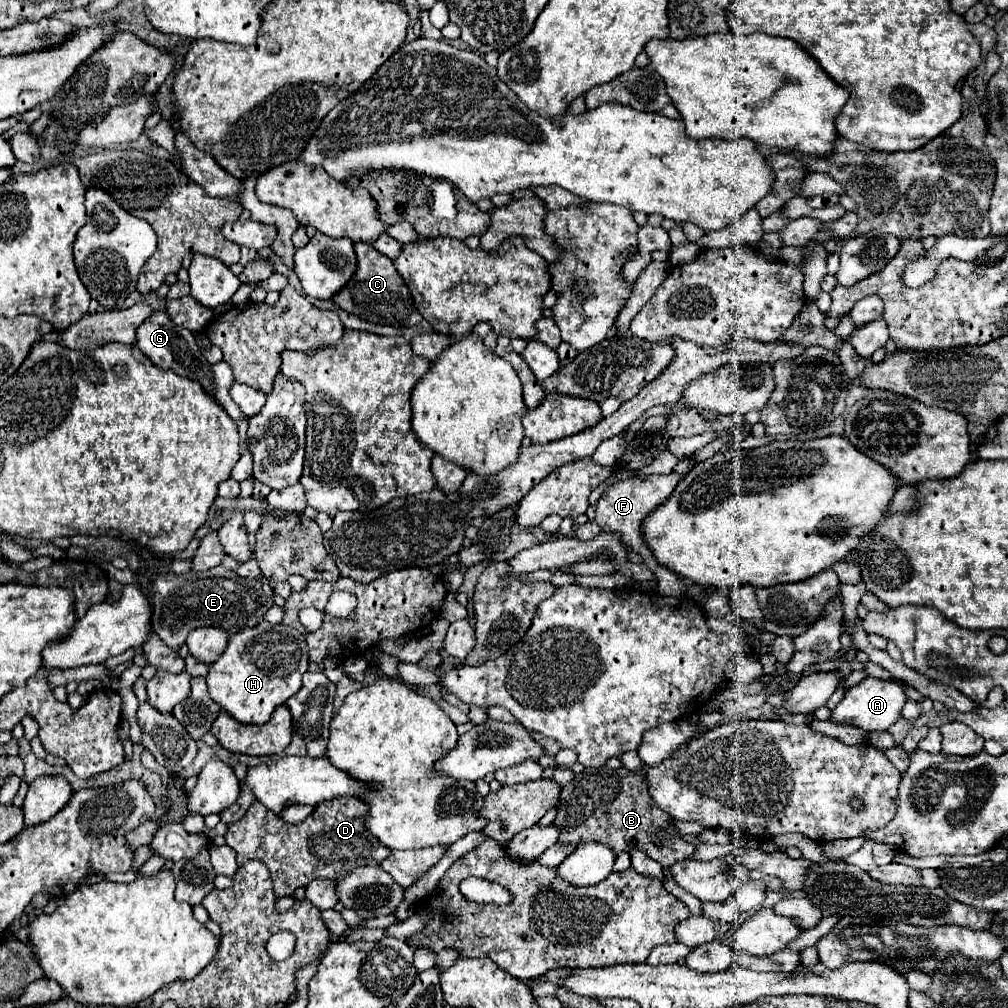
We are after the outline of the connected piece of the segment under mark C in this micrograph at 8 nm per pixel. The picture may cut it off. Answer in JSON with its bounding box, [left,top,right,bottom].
[332,243,422,327]

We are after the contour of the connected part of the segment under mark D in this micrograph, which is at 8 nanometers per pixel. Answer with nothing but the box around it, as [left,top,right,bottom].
[224,797,392,897]

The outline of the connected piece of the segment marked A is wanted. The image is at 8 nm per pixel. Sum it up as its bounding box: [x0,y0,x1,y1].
[832,677,908,731]

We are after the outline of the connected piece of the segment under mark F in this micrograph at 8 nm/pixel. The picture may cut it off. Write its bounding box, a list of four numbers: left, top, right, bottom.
[596,473,684,595]

